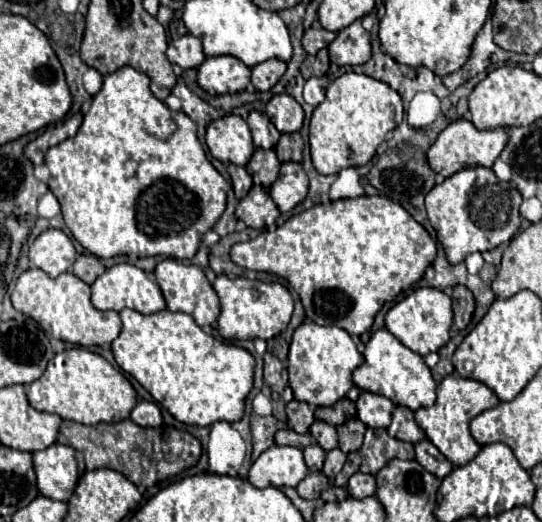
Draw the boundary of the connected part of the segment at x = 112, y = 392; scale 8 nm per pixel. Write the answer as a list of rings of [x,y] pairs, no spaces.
[[[82,347],[58,353],[48,363],[42,377],[26,385],[26,397],[36,411],[54,413],[62,419],[70,419],[84,425],[118,423],[126,419],[136,405],[136,391],[132,383],[104,357]]]

